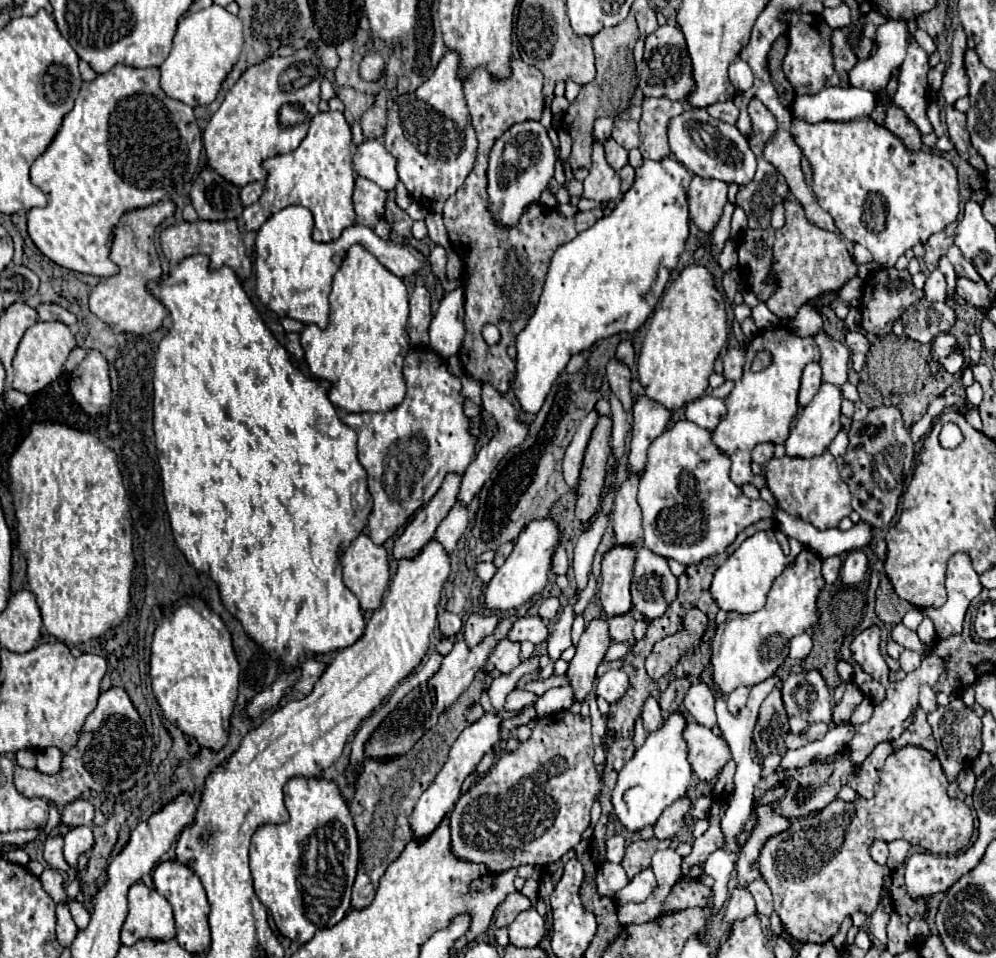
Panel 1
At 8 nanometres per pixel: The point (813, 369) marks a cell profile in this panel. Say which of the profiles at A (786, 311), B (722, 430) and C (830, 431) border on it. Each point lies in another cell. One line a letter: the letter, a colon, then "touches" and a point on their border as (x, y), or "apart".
A: apart
B: touches (800, 382)
C: touches (813, 396)

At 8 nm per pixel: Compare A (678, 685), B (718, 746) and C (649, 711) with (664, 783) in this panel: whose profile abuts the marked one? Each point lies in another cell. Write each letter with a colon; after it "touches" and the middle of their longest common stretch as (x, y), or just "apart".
A: touches (672, 711)
B: touches (687, 748)
C: touches (659, 726)

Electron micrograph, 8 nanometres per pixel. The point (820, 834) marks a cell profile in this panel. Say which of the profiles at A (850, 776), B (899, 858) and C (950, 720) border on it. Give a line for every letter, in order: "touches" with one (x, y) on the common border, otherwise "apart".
A: touches (878, 777)
B: touches (901, 838)
C: touches (941, 767)

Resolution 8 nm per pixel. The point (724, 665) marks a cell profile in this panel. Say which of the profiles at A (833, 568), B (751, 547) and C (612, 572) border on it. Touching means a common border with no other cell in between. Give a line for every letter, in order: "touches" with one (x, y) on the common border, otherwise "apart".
A: touches (821, 571)
B: touches (769, 589)
C: apart

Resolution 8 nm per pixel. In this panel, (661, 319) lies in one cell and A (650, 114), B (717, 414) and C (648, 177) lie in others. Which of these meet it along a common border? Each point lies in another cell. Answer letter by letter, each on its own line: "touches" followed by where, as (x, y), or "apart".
A: apart
B: touches (697, 398)
C: touches (656, 305)

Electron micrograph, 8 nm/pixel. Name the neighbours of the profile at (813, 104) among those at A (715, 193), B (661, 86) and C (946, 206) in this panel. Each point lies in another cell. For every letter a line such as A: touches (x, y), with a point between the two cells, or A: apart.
A: apart
B: apart
C: touches (807, 121)

